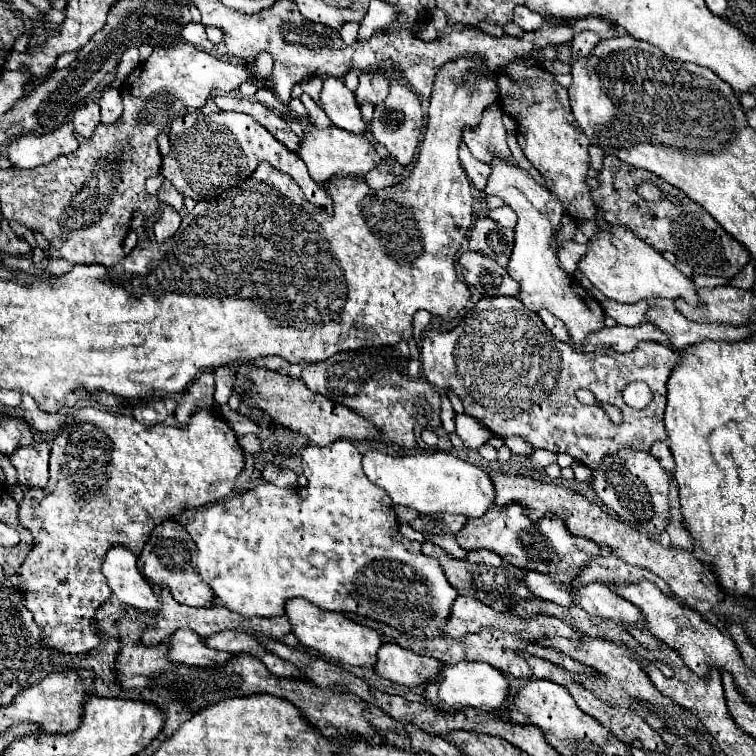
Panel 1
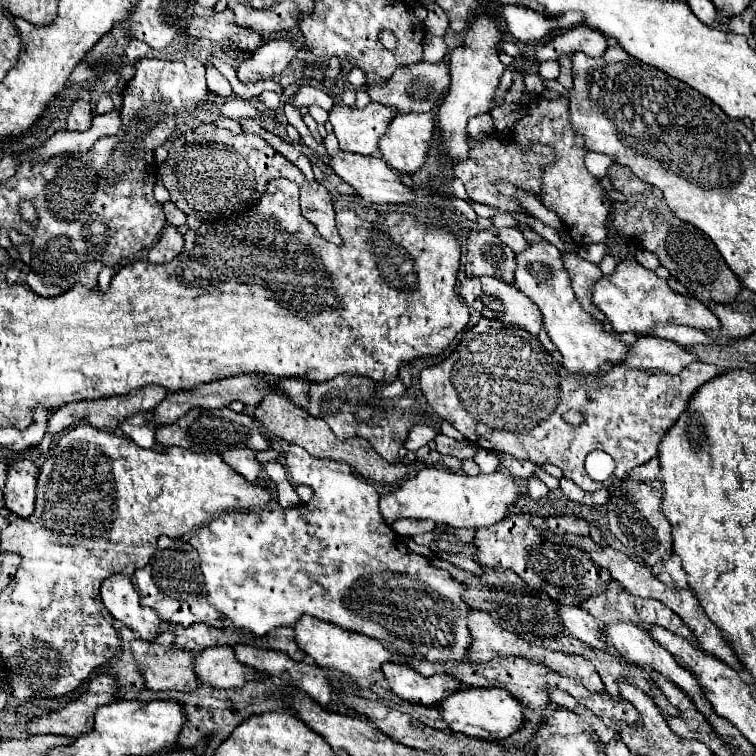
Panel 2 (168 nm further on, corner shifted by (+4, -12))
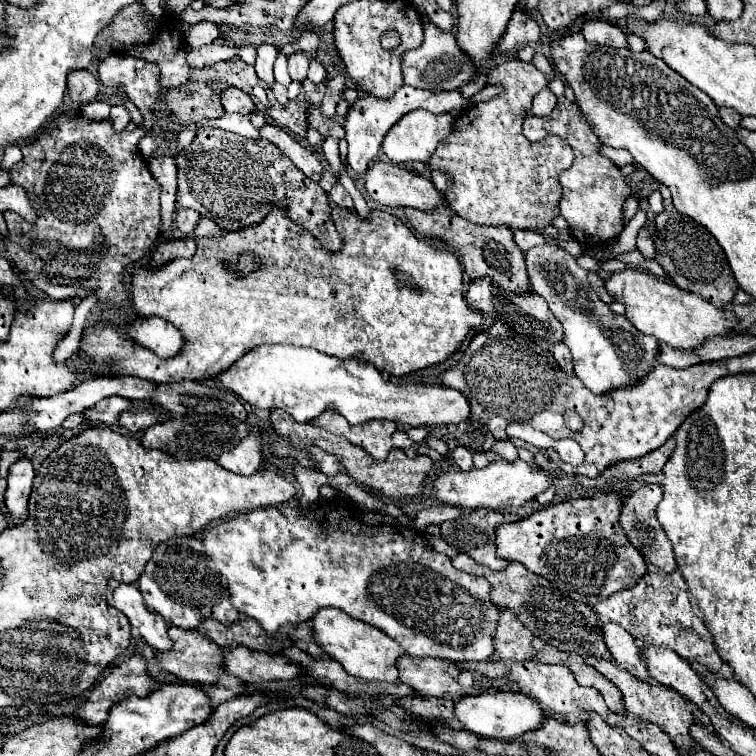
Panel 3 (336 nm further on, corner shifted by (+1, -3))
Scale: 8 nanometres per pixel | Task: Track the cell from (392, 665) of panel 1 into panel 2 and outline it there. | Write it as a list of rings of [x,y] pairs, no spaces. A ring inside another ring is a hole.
[[[385,662],[381,668],[389,688],[407,702],[435,706],[443,702],[451,692],[461,688],[461,682],[449,674],[433,674],[425,678],[411,666],[395,662]]]

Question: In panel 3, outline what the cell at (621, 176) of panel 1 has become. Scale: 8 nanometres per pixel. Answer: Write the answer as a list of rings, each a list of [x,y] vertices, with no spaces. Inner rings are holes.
[[[654,179],[654,183],[660,189],[662,199],[664,199],[664,211],[658,213],[654,219],[654,225],[656,225],[656,231],[654,231],[656,261],[664,267],[666,275],[674,281],[676,287],[690,291],[690,293],[696,293],[714,305],[730,303],[738,291],[738,283],[736,283],[734,275],[730,273],[730,265],[728,265],[728,259],[726,259],[722,247],[710,235],[708,229],[704,229],[694,219],[678,213],[672,205],[670,191],[658,183],[656,179]]]

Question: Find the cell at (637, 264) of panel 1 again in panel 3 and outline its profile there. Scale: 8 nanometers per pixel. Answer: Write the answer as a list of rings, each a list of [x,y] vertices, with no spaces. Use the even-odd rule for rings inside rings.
[[[626,269],[614,273],[606,281],[606,289],[616,297],[616,301],[620,301],[626,307],[626,317],[632,321],[632,325],[638,331],[642,331],[644,335],[652,335],[674,349],[692,351],[700,347],[706,339],[726,335],[738,325],[738,317],[734,313],[726,309],[716,309],[700,295],[686,293],[676,285],[664,283],[654,275],[642,273],[638,269]]]

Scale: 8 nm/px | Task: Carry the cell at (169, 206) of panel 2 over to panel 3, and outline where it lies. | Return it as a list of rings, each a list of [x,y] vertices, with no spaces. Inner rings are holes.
[[[182,207],[176,211],[176,217],[174,217],[176,227],[184,235],[192,235],[194,233],[194,227],[198,225],[198,221],[200,221],[200,213],[196,213],[192,209],[182,209]]]

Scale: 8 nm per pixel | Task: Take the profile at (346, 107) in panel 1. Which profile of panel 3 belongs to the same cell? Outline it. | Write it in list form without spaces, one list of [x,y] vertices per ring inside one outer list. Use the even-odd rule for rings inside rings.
[[[402,85],[394,93],[394,97],[386,99],[386,101],[380,101],[380,99],[376,99],[372,95],[362,95],[360,99],[356,99],[356,105],[354,103],[350,105],[350,111],[348,111],[346,121],[344,121],[344,131],[346,131],[346,141],[348,141],[348,165],[350,165],[350,169],[354,173],[362,175],[374,163],[374,159],[378,157],[382,139],[386,137],[386,133],[390,131],[390,127],[400,117],[404,117],[406,113],[410,113],[414,109],[424,109],[424,111],[430,111],[434,115],[440,115],[440,113],[450,113],[450,111],[466,107],[466,105],[468,105],[468,101],[462,97],[460,91],[428,93],[428,91],[422,91],[422,89],[416,89],[416,87],[408,87],[408,85]]]

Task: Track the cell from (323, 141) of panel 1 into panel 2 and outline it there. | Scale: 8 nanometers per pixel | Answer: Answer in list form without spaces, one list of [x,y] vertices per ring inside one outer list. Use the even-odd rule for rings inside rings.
[[[341,150],[339,154],[331,156],[331,170],[347,184],[351,184],[369,204],[401,204],[411,202],[411,190],[399,182],[399,176],[395,170],[391,170],[381,158],[377,156],[361,156]]]

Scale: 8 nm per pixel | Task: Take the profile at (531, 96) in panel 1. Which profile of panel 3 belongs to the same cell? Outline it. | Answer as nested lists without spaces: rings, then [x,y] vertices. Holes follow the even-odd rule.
[[[560,97],[556,109],[548,117],[528,115],[524,119],[524,135],[528,139],[544,139],[546,135],[558,135],[568,145],[572,145],[574,163],[568,171],[560,175],[560,215],[568,221],[568,227],[576,241],[580,241],[582,245],[598,245],[616,239],[624,229],[622,205],[632,195],[632,187],[628,185],[620,169],[610,159],[598,153],[602,143],[586,123],[580,109],[566,97]]]

